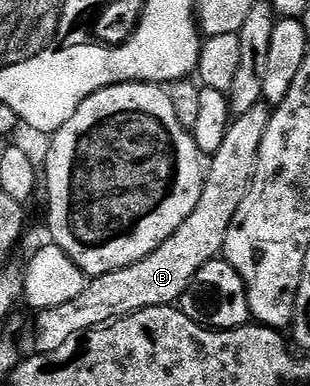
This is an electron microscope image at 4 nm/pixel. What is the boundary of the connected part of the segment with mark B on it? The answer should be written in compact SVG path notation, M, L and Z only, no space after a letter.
M264 102L253 105L249 113L234 116L225 133L225 141L221 141L221 149L210 156L209 170L203 176L203 192L201 201L197 201L197 209L189 213L186 221L156 251L141 261L104 275L96 275L78 297L73 297L73 301L65 301L65 305L38 312L34 316L34 350L53 353L53 349L65 345L69 337L93 327L102 327L141 309L178 304L179 298L185 289L189 289L193 277L197 277L203 266L222 256L229 225L233 225L233 217L237 217L237 209L241 209L241 201L245 201L255 179L261 137L265 137L270 120L271 111Z

